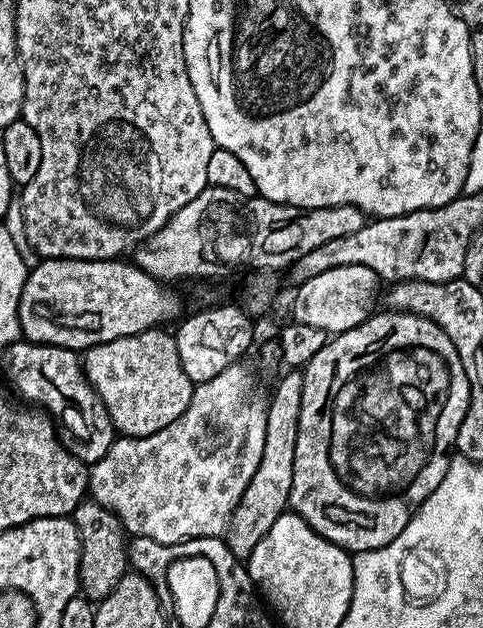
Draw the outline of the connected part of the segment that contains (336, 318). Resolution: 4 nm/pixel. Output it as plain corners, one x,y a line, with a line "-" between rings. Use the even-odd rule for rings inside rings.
341,265
337,269
329,269
325,273
317,273
317,277
309,277
309,281
298,284
295,290
295,304
291,311
294,322
314,325
316,329
328,333
348,331
361,325
376,310
375,302
380,302
381,280
373,269
365,265

